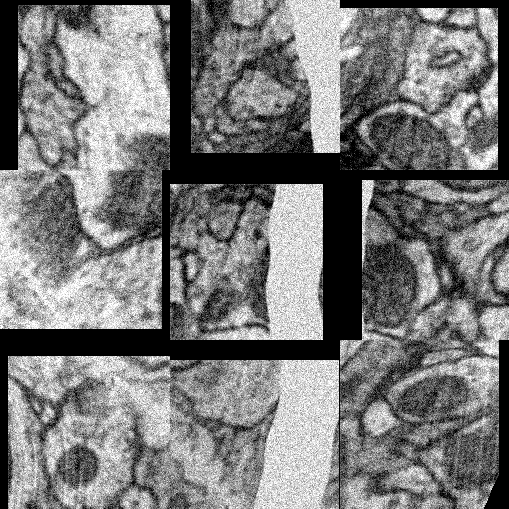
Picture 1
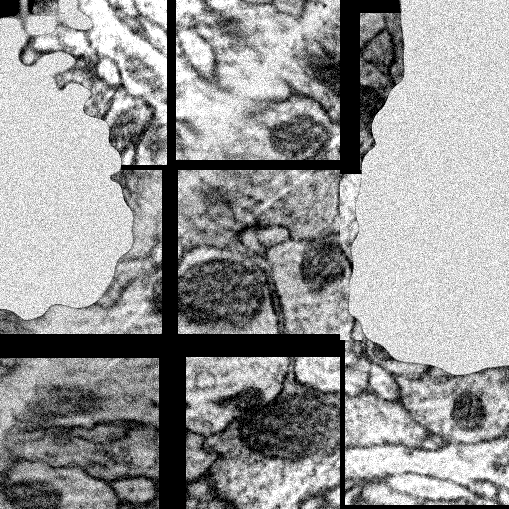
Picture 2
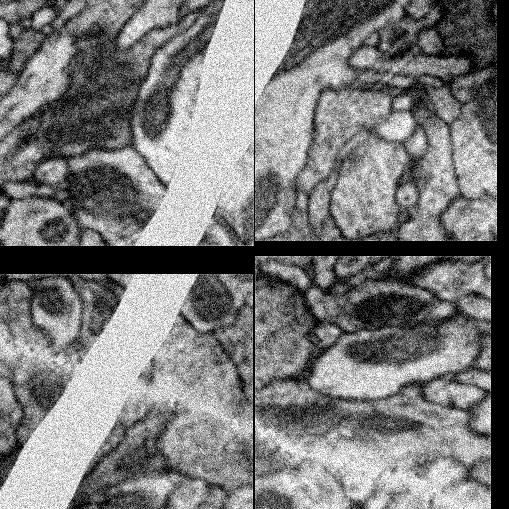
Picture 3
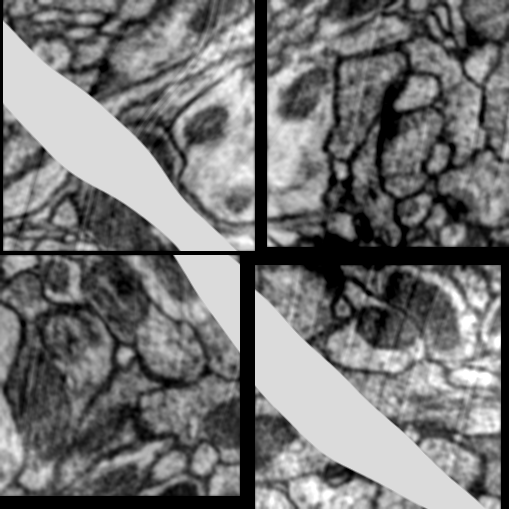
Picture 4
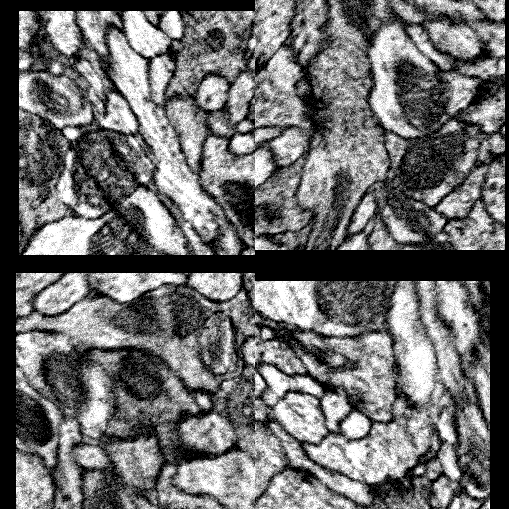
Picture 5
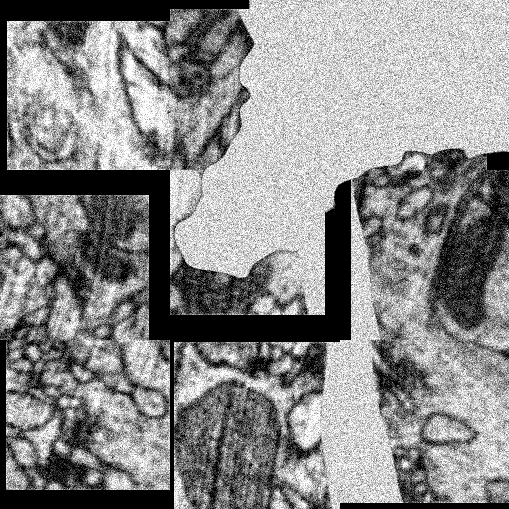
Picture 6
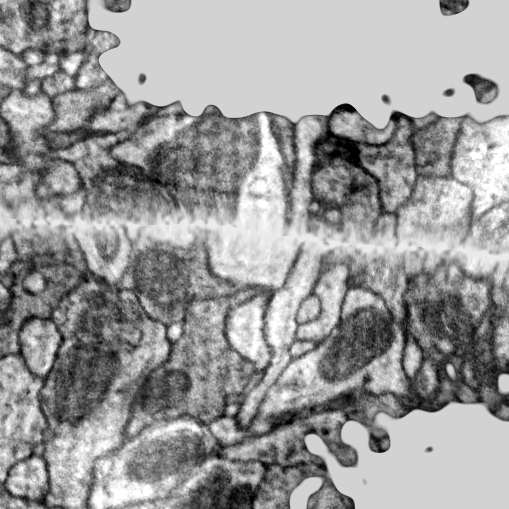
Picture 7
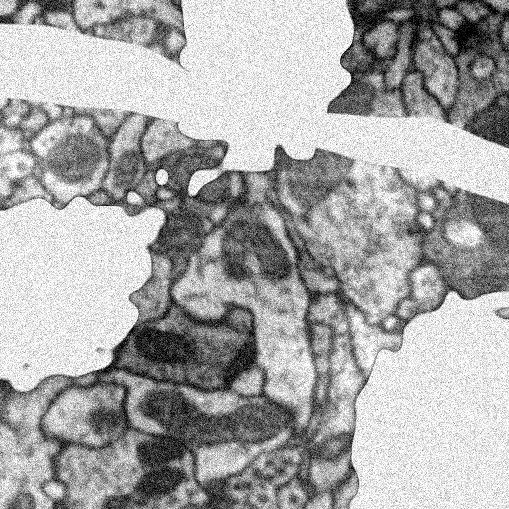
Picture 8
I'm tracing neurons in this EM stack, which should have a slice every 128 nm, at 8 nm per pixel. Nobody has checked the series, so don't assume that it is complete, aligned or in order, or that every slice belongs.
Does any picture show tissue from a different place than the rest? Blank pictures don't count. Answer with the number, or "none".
6

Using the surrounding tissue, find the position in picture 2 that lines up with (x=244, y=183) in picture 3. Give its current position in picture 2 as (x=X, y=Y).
(x=236, y=318)

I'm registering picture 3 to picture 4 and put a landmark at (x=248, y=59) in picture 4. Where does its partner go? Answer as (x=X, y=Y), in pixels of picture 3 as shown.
(x=164, y=46)

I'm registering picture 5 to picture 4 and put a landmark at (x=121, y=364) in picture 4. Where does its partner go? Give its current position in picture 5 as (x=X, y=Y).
(x=185, y=378)

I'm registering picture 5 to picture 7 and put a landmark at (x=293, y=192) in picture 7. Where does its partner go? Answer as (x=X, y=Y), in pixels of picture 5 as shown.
(x=276, y=327)

